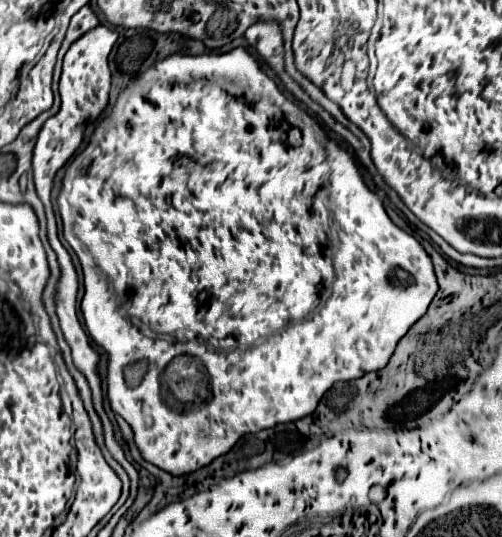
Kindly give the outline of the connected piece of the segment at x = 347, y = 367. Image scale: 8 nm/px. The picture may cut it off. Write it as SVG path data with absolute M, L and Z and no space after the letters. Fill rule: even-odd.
M235 48L235 50L233 50L233 52L227 52L227 54L209 54L209 53L207 53L207 54L203 54L203 55L197 55L197 56L193 56L193 55L186 55L186 54L175 54L175 55L172 55L172 56L171 56L171 58L166 58L166 59L163 59L163 62L157 62L157 64L155 64L155 66L153 66L153 68L149 68L149 70L147 70L147 72L145 72L145 74L139 74L139 76L136 76L136 77L134 77L134 78L133 78L133 79L132 79L132 81L131 81L131 82L130 82L130 84L129 84L129 85L128 85L128 86L127 86L127 87L126 87L126 88L125 88L125 90L123 90L123 92L121 92L121 94L119 94L119 98L117 98L117 102L115 102L115 106L113 106L113 110L111 110L111 114L109 114L109 116L107 116L107 118L105 118L105 120L103 120L103 122L100 122L100 123L99 123L99 124L98 124L98 125L97 125L97 126L96 126L96 128L95 128L95 130L94 130L94 132L93 132L93 135L92 135L92 137L91 137L91 140L90 140L90 142L89 142L89 144L88 144L88 146L87 146L87 147L86 147L86 149L85 149L85 150L84 150L84 151L83 151L83 152L82 152L82 153L81 153L81 156L77 156L77 160L75 160L75 162L73 162L73 164L71 164L71 166L69 166L69 168L67 168L67 174L65 174L65 178L63 178L63 186L67 186L67 184L69 184L69 194L67 194L67 202L69 202L69 204L71 204L71 218L73 218L73 224L75 224L75 234L77 234L77 238L79 238L79 240L81 240L81 244L83 244L83 246L85 246L85 232L83 232L83 230L85 230L85 222L93 222L93 226L91 226L91 240L87 240L87 246L85 246L85 248L87 248L87 250L89 250L89 254L91 254L91 256L93 256L93 260L95 260L95 268L83 268L83 274L85 274L85 280L83 280L83 284L85 284L85 296L83 296L83 300L81 300L81 312L83 312L83 318L85 318L85 326L87 326L87 330L89 330L89 334L91 334L91 338L93 338L93 340L95 340L95 342L97 342L97 344L99 344L99 346L103 346L103 348L105 348L105 350L107 350L107 354L109 354L109 370L107 370L107 396L109 396L109 402L111 402L111 408L113 408L113 412L117 412L117 414L121 414L121 416L123 416L123 418L125 418L125 420L127 420L127 422L129 422L129 424L131 424L131 428L133 428L133 432L135 432L135 444L137 444L137 448L139 448L139 450L141 450L141 454L143 454L143 458L145 458L145 460L147 460L147 462L151 462L151 464L155 464L155 466L159 466L159 468L161 468L161 470L167 470L167 472L171 472L171 474L175 474L175 476L179 476L179 474L185 474L185 472L193 472L193 470L197 470L197 468L201 468L201 466L207 466L207 464L209 464L209 462L211 462L211 460L215 460L215 458L217 458L217 456L223 456L223 454L227 454L227 452L229 452L229 450L231 450L231 446L233 446L233 444L235 444L235 442L237 442L237 440L239 440L239 438L241 438L241 436L243 436L243 434L253 434L253 432L259 432L259 430L263 430L263 428L271 428L271 426L275 426L275 424L281 424L281 422L295 422L295 420L299 420L299 418L303 418L303 416L307 416L307 414L311 414L311 412L313 412L313 410L315 410L315 408L317 408L317 402L319 402L319 398L321 398L321 396L323 396L323 394L325 394L325 392L327 392L327 390L329 390L329 388L331 388L331 386L333 386L333 384L335 384L335 382L347 382L347 380L353 380L353 378L361 378L361 376L363 376L363 374L365 374L365 372L373 372L373 370L381 370L381 368L383 368L383 366L385 366L385 364L387 364L387 360L389 360L389 356L391 356L391 354L393 354L393 350L395 350L395 344L397 344L397 342L399 342L399 338L401 338L401 336L403 336L403 334L405 334L405 332L407 332L407 330L409 330L409 326L411 326L411 324L413 324L413 322L417 322L417 318L421 318L421 316L423 316L423 314L425 314L425 312L427 312L427 306L429 306L429 304L431 304L431 300L433 300L433 296L435 296L435 292L437 292L437 288L439 288L439 286L437 286L437 280L435 280L435 274L433 274L433 264L431 264L431 258L429 258L429 256L427 256L427 252L425 252L425 250L423 250L423 246L421 246L421 244L419 244L419 242L417 242L417 240L415 240L415 238L413 238L413 236L409 236L409 234L407 234L407 232L405 232L405 230L401 230L401 228L397 228L397 226L395 226L395 224L393 224L393 222L391 222L391 220L389 220L389 216L387 216L387 212L385 212L385 208L383 208L383 202L381 202L381 200L379 200L379 198L377 198L377 196L375 196L375 194L373 194L373 192L371 192L371 190L369 190L369 188L367 188L367 186L365 186L365 182L363 182L363 178L361 178L361 174L359 174L359 170L357 170L357 166L355 166L355 162L353 162L353 158L351 158L351 156L349 156L349 154L347 154L347 152L345 152L345 150L346 150L346 151L347 151L347 149L346 149L346 148L345 148L345 147L344 147L344 146L341 146L341 145L340 145L340 144L338 144L338 142L336 142L336 141L332 141L332 140L329 140L329 138L327 138L327 136L325 136L325 132L323 132L323 128L321 128L321 126L319 126L319 128L317 128L317 124L315 124L315 126L313 126L313 122L311 122L311 116L309 116L309 114L307 114L307 112L303 112L303 110L299 110L299 108L297 108L297 106L295 106L295 104L293 104L293 102L289 102L289 100L287 100L287 98L285 98L285 106L277 106L277 104L275 104L275 102L279 102L279 100L277 100L277 98L285 98L285 96L283 96L283 94L281 94L281 90L279 90L279 88L277 88L277 84L275 84L275 82L273 82L273 80L271 80L271 78L269 78L269 76L267 76L267 74L265 74L265 72L263 72L263 70L261 70L261 68L259 68L259 64L257 64L257 60L255 60L255 58L253 58L253 56L249 56L249 54L247 54L247 52L245 52L245 50L243 50L243 48ZM189 78L217 78L217 82L213 82L213 84L211 84L211 82L205 82L205 80L189 80ZM325 182L329 182L329 187L327 187L327 188L326 188L326 186L328 186L328 185L324 185L324 189L323 189L323 190L324 190L324 191L328 191L328 189L329 189L329 196L328 196L328 198L329 198L329 210L331 210L331 219L332 219L332 223L333 223L333 222L335 222L335 224L334 224L334 223L333 223L333 224L332 224L332 225L331 225L331 226L329 226L329 227L323 227L323 230L324 230L324 232L325 232L325 233L326 233L326 235L327 235L327 236L325 236L325 234L323 234L323 230L321 230L321 226L319 226L319 220L317 220L317 218L315 218L315 214L313 214L313 196L315 196L315 192L317 192L317 190L319 190L319 186L321 186L321 184L325 184ZM95 196L111 196L111 200L107 200L107 206L91 206L91 204L95 204L95 202L89 202L89 200L87 200L87 198L95 198ZM115 214L121 214L121 224L119 224L119 222L115 222L115 218L113 218L113 216L115 216ZM327 238L328 238L328 241L329 241L329 243L330 243L330 245L331 245L331 247L332 247L332 250L333 250L333 252L334 252L334 254L333 254L333 256L331 256L331 258L327 258L327 254L323 254L323 250L325 250L325 244L327 244ZM325 288L331 288L331 294L329 294L329 296L327 296L327 300L325 300L325 304L321 304L321 306L319 306L319 308L317 308L317 310L315 310L315 312L313 312L313 314L311 314L311 308L315 308L315 304L317 304L317 298L319 298L319 292L321 292L321 290L325 290ZM129 316L135 316L135 318L139 318L139 320L143 320L143 322L145 322L145 324L149 324L149 326L153 326L153 330L155 330L155 332L157 332L157 334L169 334L169 336L163 336L163 338L161 338L161 340L157 340L157 338L147 338L147 336L145 336L145 334L143 334L143 332L141 332L141 330L139 330L139 328L137 328L137 326L135 326L135 324L133 324L133 322L131 322L131 318L129 318ZM199 340L201 340L201 342L203 342L203 344L205 344L205 346L207 346L207 350L209 350L209 348L213 348L213 350L211 350L211 352L205 352L205 354L201 354L201 352L203 352L203 350L205 350L205 348L199 348L199 352L197 352L197 350L195 350L195 348L197 348L197 344L191 344L191 342L199 342ZM179 354L193 354L193 356L199 356L199 358L201 358L201 362L203 362L203 366L205 366L205 370L207 370L207 374L209 374L209 378L211 378L211 398L209 398L209 400L207 400L207 402L205 402L205 404L203 404L203 406L201 406L201 408L197 408L197 410L189 410L189 412L173 412L173 410L169 410L169 406L165 406L165 402L163 402L163 400L161 400L161 392L159 392L159 372L161 372L161 370L163 370L163 368L165 368L165 366L167 366L167 362L169 362L169 360L171 360L171 356L179 356Z

